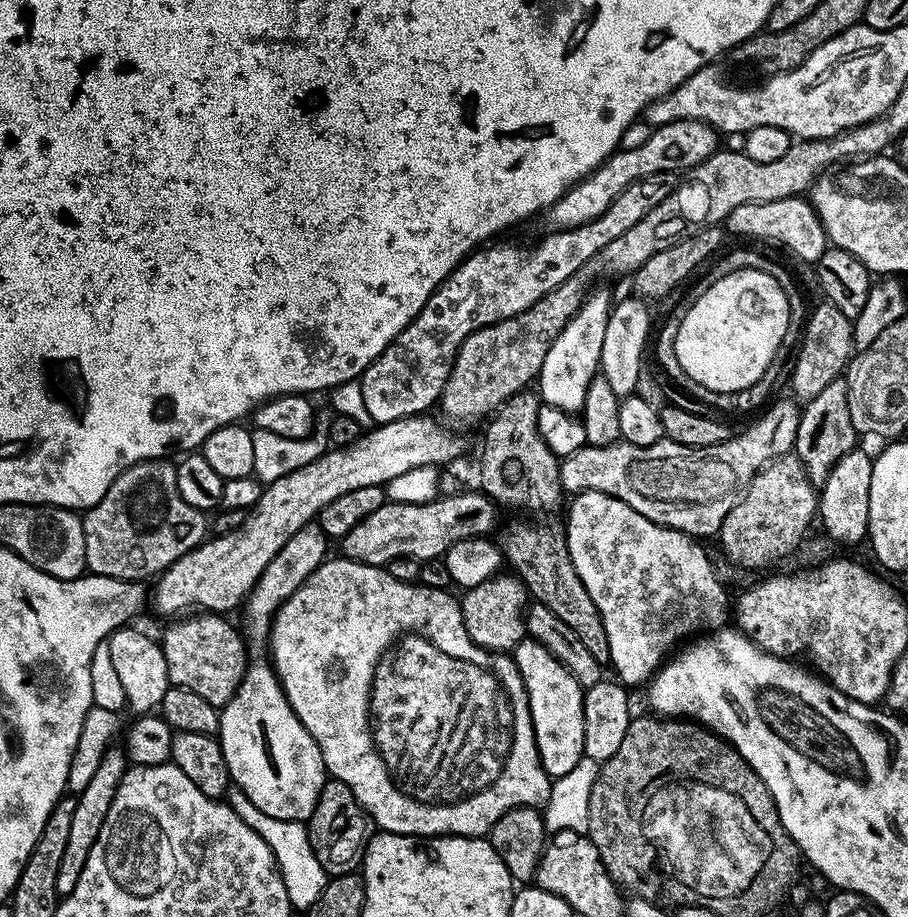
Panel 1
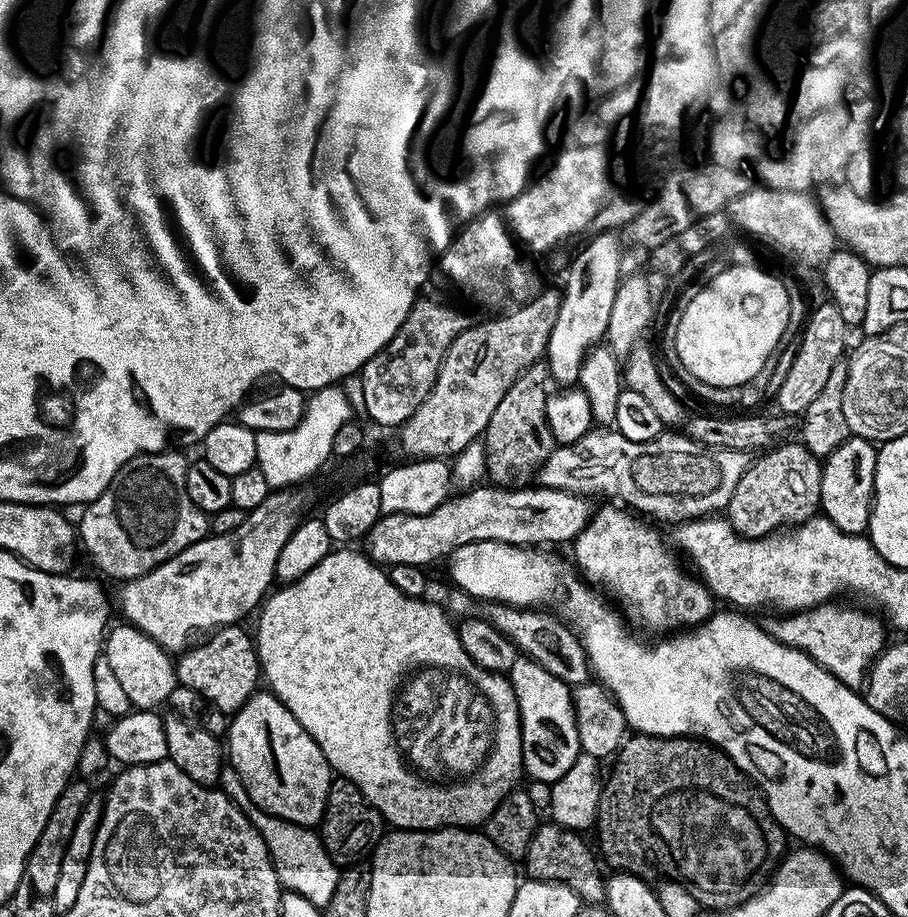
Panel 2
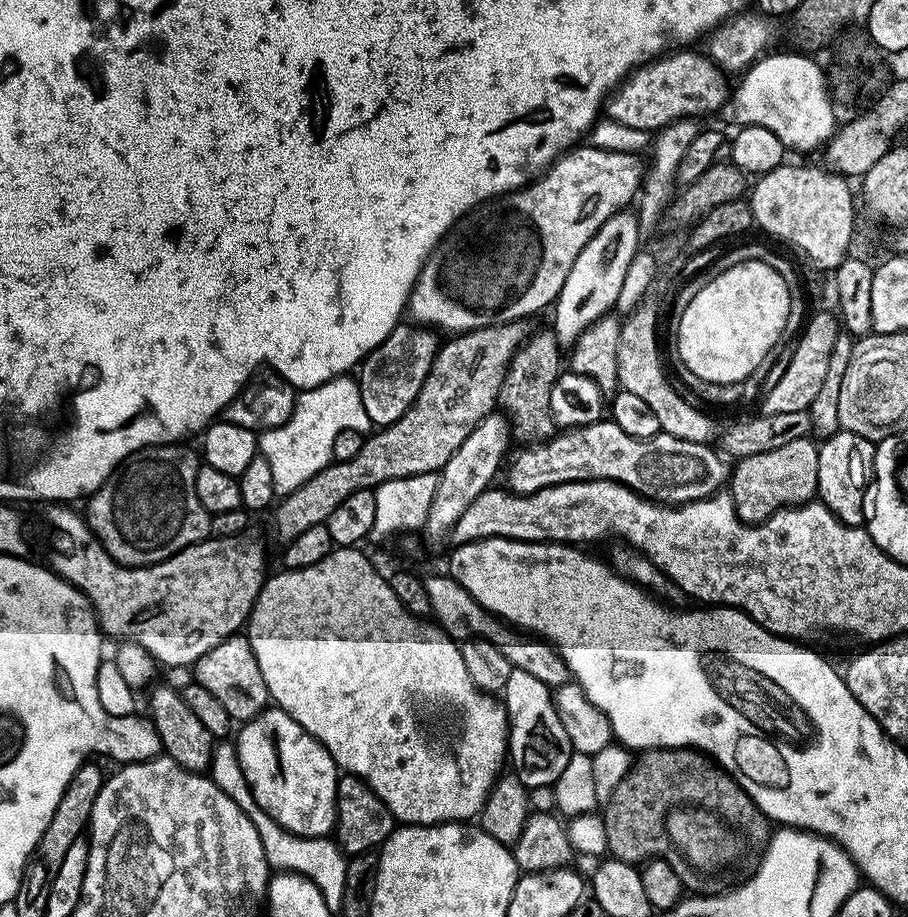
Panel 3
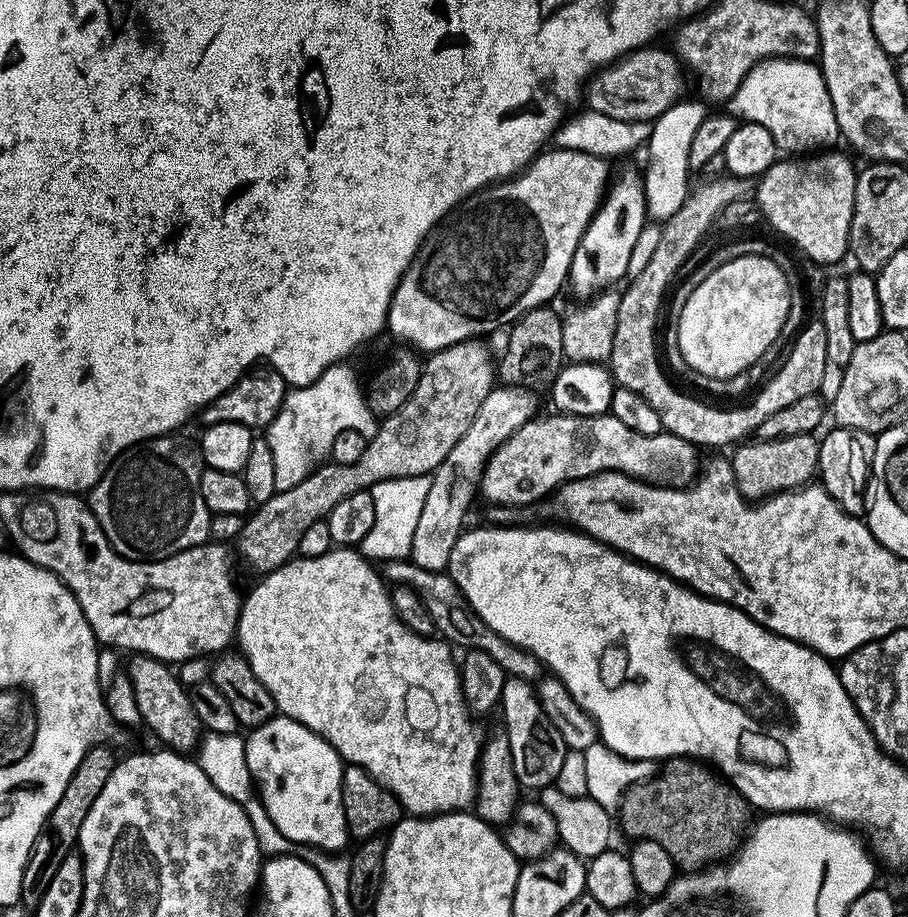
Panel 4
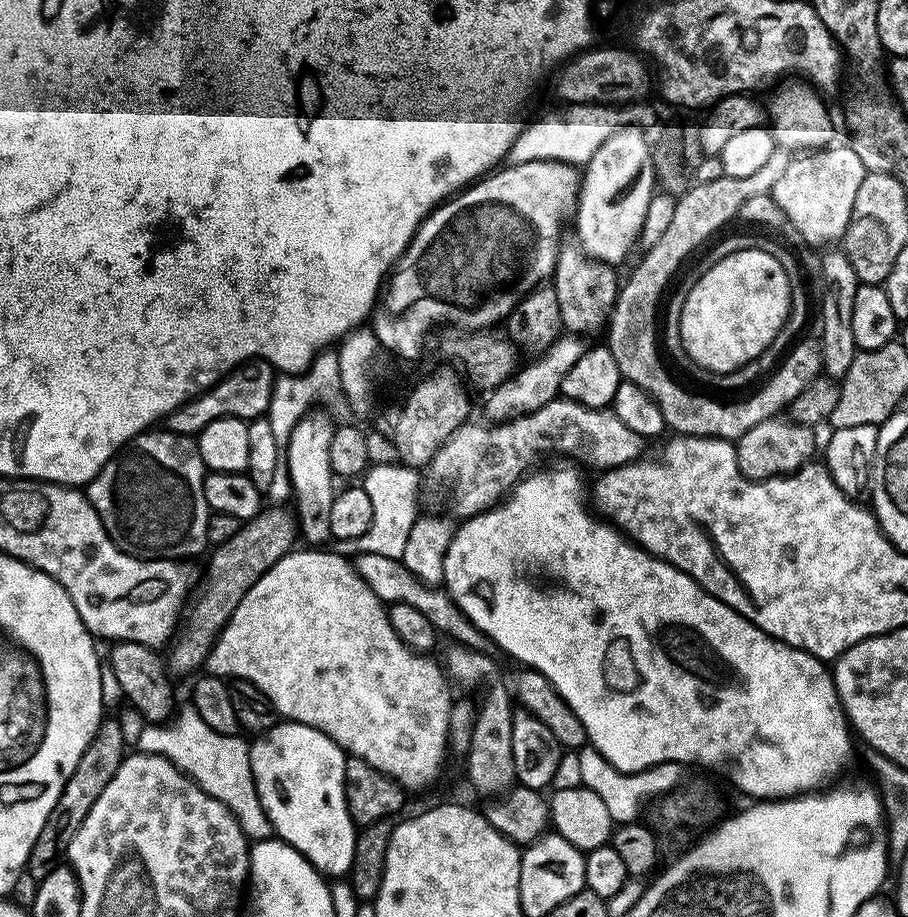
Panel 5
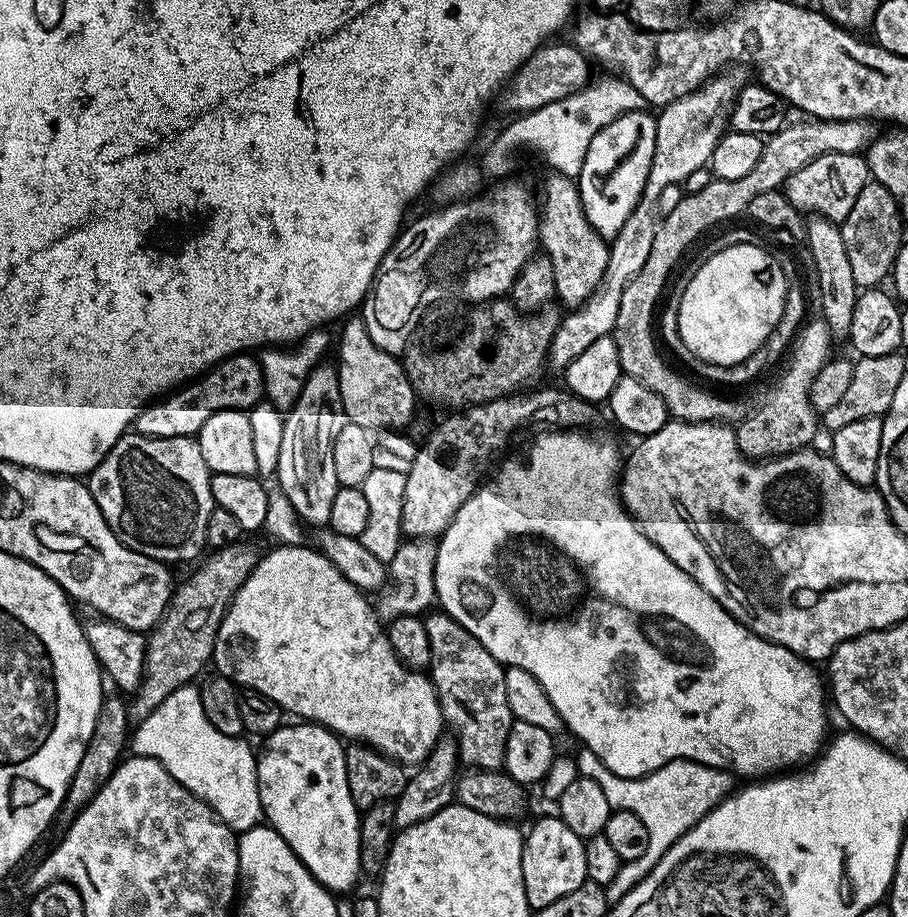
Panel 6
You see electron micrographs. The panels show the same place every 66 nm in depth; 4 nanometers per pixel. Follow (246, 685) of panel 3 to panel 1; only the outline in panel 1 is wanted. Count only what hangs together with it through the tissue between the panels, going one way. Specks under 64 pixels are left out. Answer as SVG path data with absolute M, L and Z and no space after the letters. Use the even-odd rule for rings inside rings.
M214 612L188 614L172 622L177 624L170 625L162 637L170 685L194 690L194 694L206 698L210 706L218 709L234 698L250 663L250 652L241 629L239 632L228 620L231 619Z

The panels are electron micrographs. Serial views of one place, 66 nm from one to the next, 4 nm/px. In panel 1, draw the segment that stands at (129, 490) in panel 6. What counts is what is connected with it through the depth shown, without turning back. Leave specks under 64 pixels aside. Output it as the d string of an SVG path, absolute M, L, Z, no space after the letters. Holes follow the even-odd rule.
M168 458L143 460L120 471L110 490L106 490L104 497L83 513L82 519L86 534L87 571L93 576L109 576L119 580L144 582L147 576L159 577L160 573L178 562L178 558L192 548L200 547L206 536L205 513L182 502L178 494L176 464Z

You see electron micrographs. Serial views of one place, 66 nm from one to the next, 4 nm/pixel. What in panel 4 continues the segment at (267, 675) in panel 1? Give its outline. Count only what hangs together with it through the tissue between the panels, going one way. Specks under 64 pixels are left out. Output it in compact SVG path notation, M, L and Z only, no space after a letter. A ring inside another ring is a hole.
M277 714L262 726L247 733L244 749L246 766L250 766L252 782L260 801L266 806L266 814L270 814L270 822L274 822L274 826L282 830L288 841L293 845L313 844L313 849L329 854L339 853L350 844L346 818L342 810L342 774L345 765L321 733L310 731L308 725L299 724L290 716Z

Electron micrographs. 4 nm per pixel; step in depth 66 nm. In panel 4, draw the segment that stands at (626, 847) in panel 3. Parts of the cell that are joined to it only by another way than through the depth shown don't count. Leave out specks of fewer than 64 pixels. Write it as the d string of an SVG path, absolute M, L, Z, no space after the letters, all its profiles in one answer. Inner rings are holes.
M673 758L659 769L655 777L636 783L624 793L618 805L618 828L632 836L633 841L658 842L673 860L683 862L692 856L688 849L692 836L684 832L684 828L716 828L717 846L728 848L741 839L753 819L752 815L753 809L744 795L707 763L696 758Z

